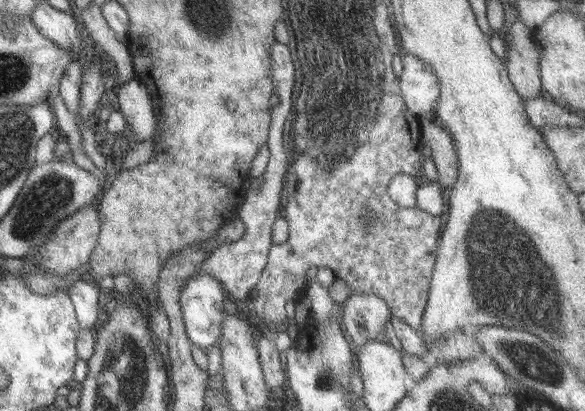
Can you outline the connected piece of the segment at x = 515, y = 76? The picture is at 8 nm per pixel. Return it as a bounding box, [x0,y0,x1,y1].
[505,19,543,102]

